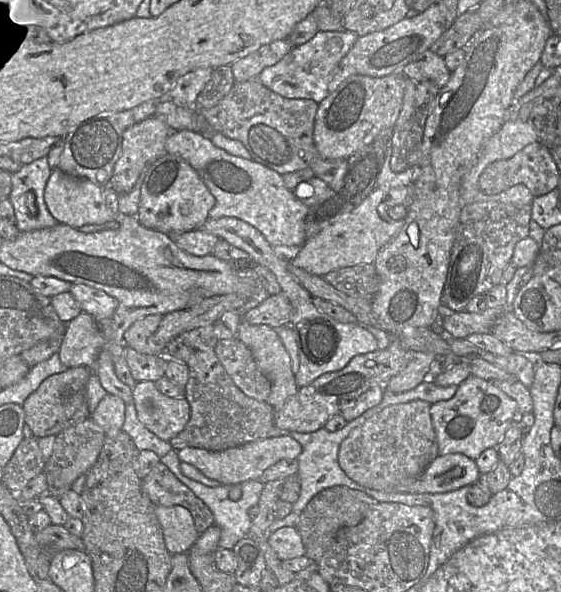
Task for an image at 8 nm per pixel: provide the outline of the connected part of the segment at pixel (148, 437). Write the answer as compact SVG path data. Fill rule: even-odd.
M134 403L125 404L122 430L130 436L139 451L153 451L162 458L174 450L170 442L157 437L139 421Z

